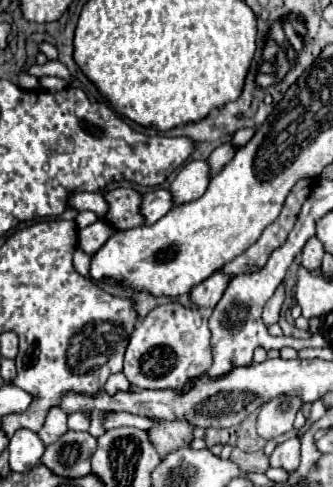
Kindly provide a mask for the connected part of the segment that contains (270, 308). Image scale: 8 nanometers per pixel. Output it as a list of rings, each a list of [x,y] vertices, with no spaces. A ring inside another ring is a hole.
[[[282,282],[274,296],[268,300],[268,304],[264,306],[264,312],[262,312],[262,318],[264,318],[264,324],[270,326],[270,324],[276,324],[278,322],[278,314],[280,314],[280,308],[282,308],[282,302],[284,302],[284,294],[286,294],[286,284]]]

